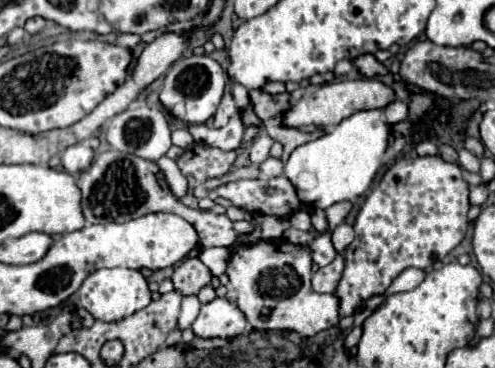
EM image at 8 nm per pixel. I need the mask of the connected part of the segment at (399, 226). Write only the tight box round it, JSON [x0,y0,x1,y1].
[335,156,469,318]

